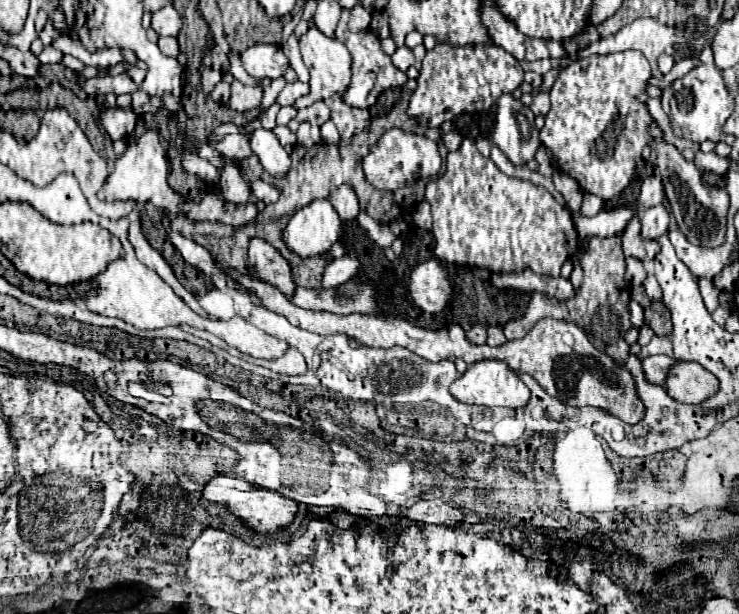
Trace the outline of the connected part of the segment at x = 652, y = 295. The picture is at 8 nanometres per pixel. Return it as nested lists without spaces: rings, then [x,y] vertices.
[[[647,275],[647,279],[645,279],[645,291],[647,291],[649,299],[653,299],[653,301],[661,299],[661,287],[659,287],[659,283],[657,283],[657,279],[653,275]]]

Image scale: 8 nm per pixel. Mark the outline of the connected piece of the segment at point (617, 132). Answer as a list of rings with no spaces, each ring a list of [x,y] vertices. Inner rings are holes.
[[[623,51],[575,61],[555,79],[551,87],[551,111],[545,115],[545,127],[539,131],[539,141],[551,151],[557,169],[573,177],[585,193],[593,193],[607,201],[619,195],[633,179],[635,163],[649,143],[647,125],[651,123],[651,115],[647,105],[637,101],[637,95],[643,93],[649,77],[651,69],[647,59],[639,51]]]

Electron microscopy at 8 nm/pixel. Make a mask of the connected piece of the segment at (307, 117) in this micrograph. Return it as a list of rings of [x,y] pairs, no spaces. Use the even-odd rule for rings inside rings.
[[[317,101],[317,103],[313,103],[311,107],[299,109],[295,119],[297,119],[297,121],[309,121],[309,123],[313,123],[313,125],[323,125],[323,123],[329,119],[329,107],[327,107],[323,101]]]

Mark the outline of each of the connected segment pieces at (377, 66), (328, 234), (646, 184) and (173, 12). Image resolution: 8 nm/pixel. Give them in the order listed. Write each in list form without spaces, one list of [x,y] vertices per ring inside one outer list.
[[[343,9],[343,15],[341,15],[341,21],[337,25],[337,31],[335,31],[335,39],[339,39],[351,53],[353,57],[353,77],[351,77],[351,83],[347,87],[347,91],[341,95],[343,103],[351,105],[359,109],[367,109],[375,104],[377,97],[383,92],[379,91],[379,85],[377,81],[385,81],[391,77],[395,77],[395,73],[400,71],[397,69],[391,60],[391,57],[387,55],[383,49],[381,49],[381,41],[371,33],[371,31],[359,31],[359,33],[351,33],[349,27],[347,27],[347,21],[349,21],[349,11]]]
[[[327,199],[315,200],[311,205],[307,205],[305,209],[299,209],[289,219],[289,223],[285,225],[285,229],[281,233],[281,239],[287,245],[287,249],[291,253],[297,253],[303,259],[325,253],[333,243],[339,241],[339,237],[341,237],[341,219],[339,219],[339,215],[335,213],[333,205]]]
[[[651,175],[645,177],[641,183],[641,193],[639,193],[639,207],[653,207],[653,205],[661,205],[665,199],[665,191],[663,191],[663,183],[659,177]]]
[[[167,5],[167,7],[153,13],[151,27],[157,31],[157,35],[177,37],[183,27],[183,15],[173,5]]]

